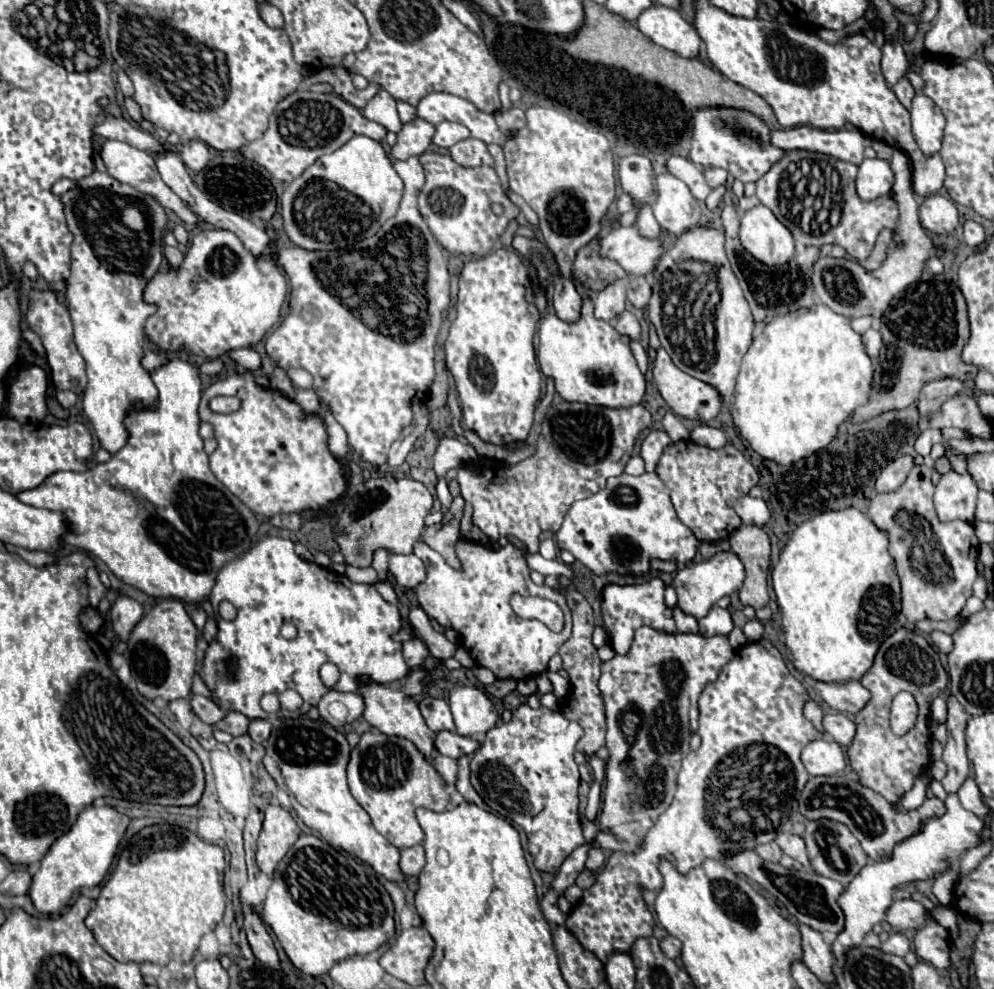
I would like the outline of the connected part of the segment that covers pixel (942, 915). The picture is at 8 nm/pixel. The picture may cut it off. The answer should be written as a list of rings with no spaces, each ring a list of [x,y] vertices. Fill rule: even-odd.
[[[940,905],[933,908],[930,915],[949,931],[949,936],[952,940],[955,940],[958,937],[957,916],[954,915],[952,909]]]

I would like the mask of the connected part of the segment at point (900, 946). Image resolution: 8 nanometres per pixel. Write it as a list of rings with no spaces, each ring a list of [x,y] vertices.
[[[903,932],[891,934],[889,940],[881,946],[883,952],[891,952],[891,954],[897,954],[897,956],[905,956],[909,952],[909,948],[911,948],[911,942]]]

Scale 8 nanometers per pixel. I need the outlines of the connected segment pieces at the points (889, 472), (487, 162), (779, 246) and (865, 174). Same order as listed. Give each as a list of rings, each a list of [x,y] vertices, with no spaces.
[[[901,456],[897,460],[893,460],[877,478],[877,492],[893,492],[897,490],[903,480],[907,478],[909,470],[913,468],[913,456]]]
[[[467,138],[463,140],[463,148],[461,148],[461,158],[453,158],[457,164],[461,166],[493,166],[493,156],[487,150],[487,144],[483,144],[481,140],[475,138]]]
[[[765,206],[743,214],[739,238],[741,246],[765,266],[783,266],[795,256],[791,232]]]
[[[863,160],[857,172],[857,194],[861,200],[875,200],[877,196],[885,196],[893,186],[893,172],[887,160]]]

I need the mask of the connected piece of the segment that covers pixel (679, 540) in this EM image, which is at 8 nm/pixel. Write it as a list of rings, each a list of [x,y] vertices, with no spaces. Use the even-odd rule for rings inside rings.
[[[653,472],[609,478],[603,490],[571,504],[555,540],[559,550],[571,552],[595,576],[619,574],[637,578],[649,574],[653,558],[675,560],[679,566],[689,564],[699,544],[693,532],[677,518],[667,486]]]

